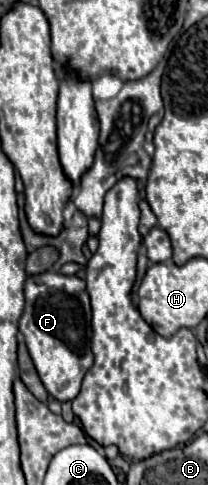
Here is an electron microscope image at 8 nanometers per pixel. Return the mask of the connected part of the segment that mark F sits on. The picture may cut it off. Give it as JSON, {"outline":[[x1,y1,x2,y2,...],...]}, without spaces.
{"outline":[[43,272,37,278,29,276,25,282,25,300,19,330,25,336,39,378,55,400,71,402,79,396,83,376,95,362,91,350,91,302,85,280,57,272]]}

